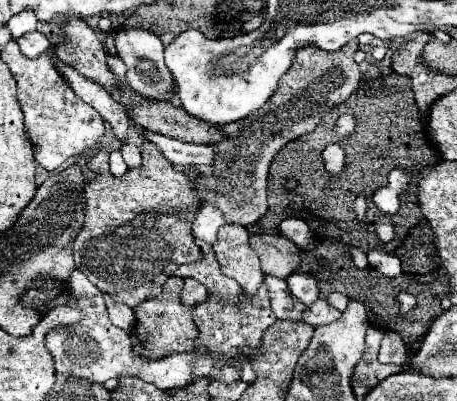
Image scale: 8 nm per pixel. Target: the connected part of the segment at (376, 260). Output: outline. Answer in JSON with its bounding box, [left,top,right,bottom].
[367,250,402,277]

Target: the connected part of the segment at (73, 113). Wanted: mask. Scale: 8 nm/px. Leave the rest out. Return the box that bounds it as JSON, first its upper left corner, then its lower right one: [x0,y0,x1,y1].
[1,40,105,172]

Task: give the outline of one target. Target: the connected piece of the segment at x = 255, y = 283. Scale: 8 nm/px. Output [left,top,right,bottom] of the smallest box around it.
[215,240,263,294]

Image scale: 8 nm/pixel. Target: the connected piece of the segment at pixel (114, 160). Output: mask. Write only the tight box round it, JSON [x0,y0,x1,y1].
[109,150,127,176]

